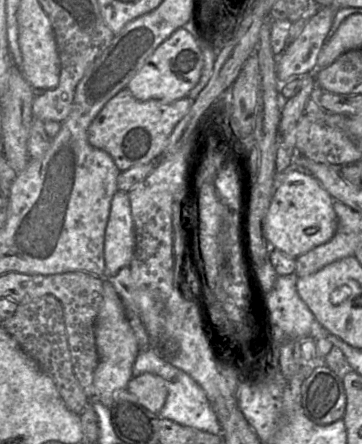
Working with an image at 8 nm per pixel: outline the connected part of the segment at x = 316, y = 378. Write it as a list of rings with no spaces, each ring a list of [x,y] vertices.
[[[318,366],[301,387],[302,407],[308,419],[317,425],[329,425],[343,418],[346,393],[342,379],[327,366]]]

